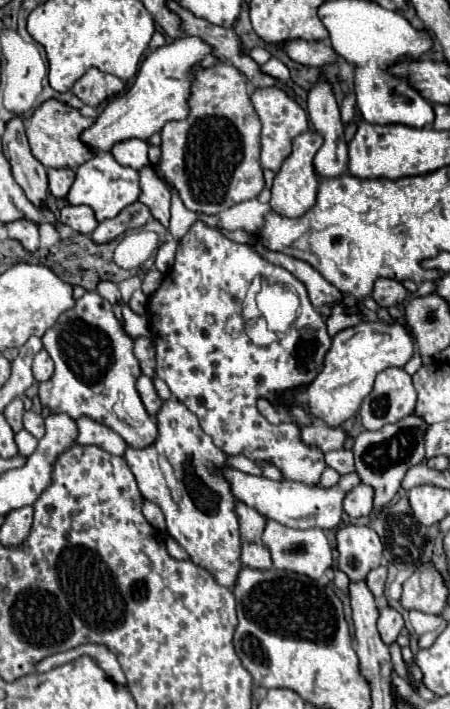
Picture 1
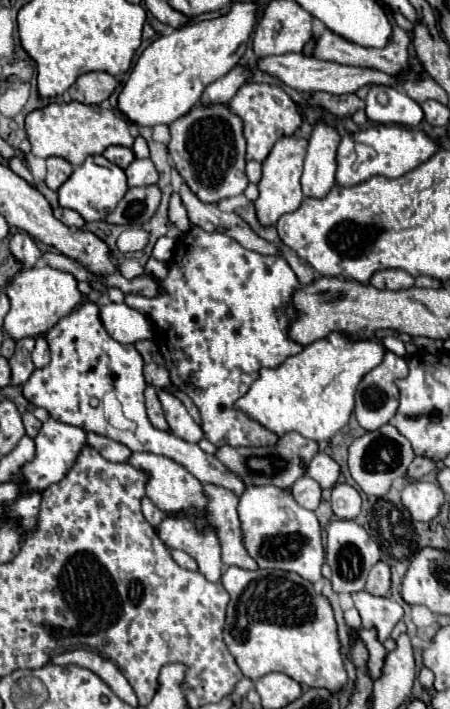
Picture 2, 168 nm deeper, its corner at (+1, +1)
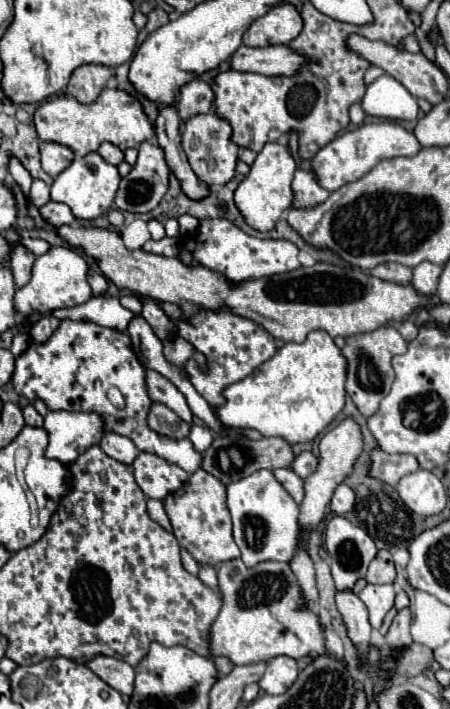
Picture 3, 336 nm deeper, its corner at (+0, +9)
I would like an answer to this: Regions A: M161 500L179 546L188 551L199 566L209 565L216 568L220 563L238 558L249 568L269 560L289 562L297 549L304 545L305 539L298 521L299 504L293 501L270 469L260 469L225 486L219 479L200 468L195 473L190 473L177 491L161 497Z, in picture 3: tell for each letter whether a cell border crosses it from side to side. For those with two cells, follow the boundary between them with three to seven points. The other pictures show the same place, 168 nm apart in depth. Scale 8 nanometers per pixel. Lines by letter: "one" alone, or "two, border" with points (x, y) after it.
A: two, border (226, 486), (225, 503), (230, 516), (231, 534), (239, 550), (240, 557)

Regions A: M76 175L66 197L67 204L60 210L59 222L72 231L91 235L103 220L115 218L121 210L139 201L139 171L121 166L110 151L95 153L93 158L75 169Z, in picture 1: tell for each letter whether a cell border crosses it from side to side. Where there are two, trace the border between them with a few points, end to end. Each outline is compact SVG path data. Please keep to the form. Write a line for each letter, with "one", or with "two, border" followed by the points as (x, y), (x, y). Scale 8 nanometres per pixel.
A: two, border (67, 204), (87, 205), (92, 210), (93, 216), (100, 222)

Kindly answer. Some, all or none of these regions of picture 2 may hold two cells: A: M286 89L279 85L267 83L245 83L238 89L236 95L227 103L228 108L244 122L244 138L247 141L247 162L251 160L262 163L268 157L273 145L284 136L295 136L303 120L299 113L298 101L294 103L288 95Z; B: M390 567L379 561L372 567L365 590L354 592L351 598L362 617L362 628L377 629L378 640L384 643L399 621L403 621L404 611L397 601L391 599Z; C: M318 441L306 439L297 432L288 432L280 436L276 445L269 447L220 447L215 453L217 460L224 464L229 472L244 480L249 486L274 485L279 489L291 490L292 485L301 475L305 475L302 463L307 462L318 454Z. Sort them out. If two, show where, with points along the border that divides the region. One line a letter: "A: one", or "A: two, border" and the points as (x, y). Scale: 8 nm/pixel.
A: one
B: two, border (364, 590), (378, 596), (389, 596)
C: one

